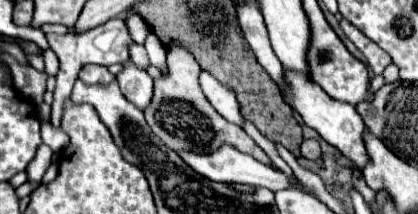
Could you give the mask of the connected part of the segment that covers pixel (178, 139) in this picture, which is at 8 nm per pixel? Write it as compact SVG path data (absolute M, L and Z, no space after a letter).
M172 46L167 50L166 61L169 74L166 78L155 78L155 92L151 104L143 110L147 124L171 150L181 152L215 152L221 144L231 144L245 154L251 154L263 164L271 164L267 154L247 136L247 132L231 122L227 122L205 98L199 88L199 64L195 62L191 53L181 46Z

